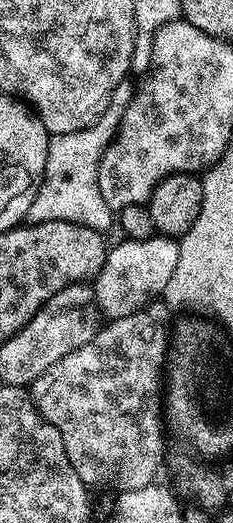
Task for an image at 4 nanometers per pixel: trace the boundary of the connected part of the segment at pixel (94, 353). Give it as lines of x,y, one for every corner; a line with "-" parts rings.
142,310
130,317
105,322
96,336
82,345
82,349
66,353
62,361
50,365
42,377
30,384
33,403
39,408
40,415
62,433
70,465
74,465
74,473
82,477
89,489
113,487
116,493
142,489
157,482
156,474
159,471
161,474
166,459
165,432
162,430
162,376
166,371
170,339
166,331
164,335
163,325
148,314
147,310

